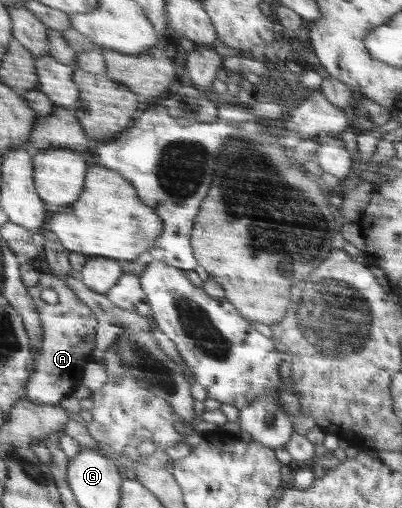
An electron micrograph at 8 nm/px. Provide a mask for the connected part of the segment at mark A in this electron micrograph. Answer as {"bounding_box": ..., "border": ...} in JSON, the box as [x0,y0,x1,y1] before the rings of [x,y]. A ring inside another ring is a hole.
{"bounding_box":[25,264,97,405],"border":[[[43,264],[44,268],[40,269],[39,284],[33,287],[27,287],[27,292],[33,297],[33,303],[37,307],[37,314],[41,319],[41,342],[39,346],[35,346],[36,353],[34,354],[35,369],[33,374],[29,376],[27,384],[25,384],[25,393],[27,400],[39,405],[58,405],[59,401],[65,397],[73,395],[74,386],[80,384],[83,375],[83,370],[88,362],[95,361],[94,355],[95,338],[97,320],[93,311],[83,304],[83,301],[77,296],[69,284],[65,284],[63,278],[55,276],[53,270],[47,267],[47,264]],[[49,288],[49,290],[55,290],[58,294],[58,302],[56,304],[49,304],[41,299],[41,292]]]}

